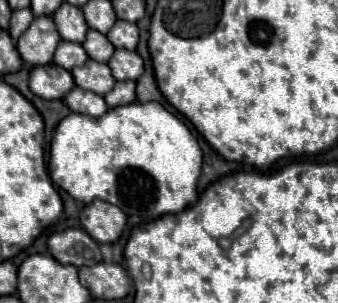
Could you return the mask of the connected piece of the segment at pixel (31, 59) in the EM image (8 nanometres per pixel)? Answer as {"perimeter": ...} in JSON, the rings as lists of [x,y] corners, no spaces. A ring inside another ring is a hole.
{"perimeter":[[[36,16],[32,26],[18,38],[16,48],[28,66],[38,66],[52,62],[58,42],[60,34],[52,16]]]}

